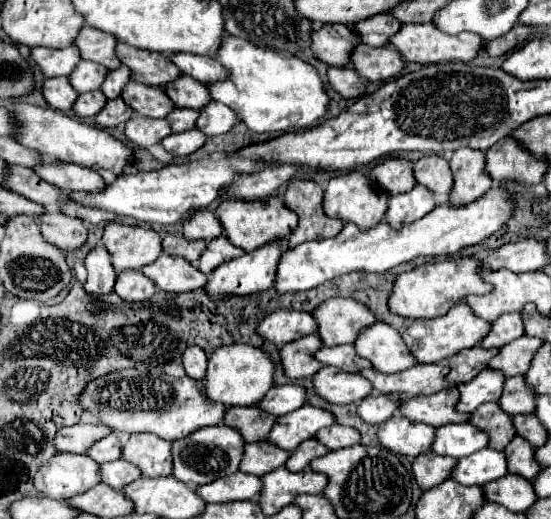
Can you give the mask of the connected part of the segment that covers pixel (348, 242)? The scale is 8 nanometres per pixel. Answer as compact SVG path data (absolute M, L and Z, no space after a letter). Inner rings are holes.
M493 182L491 190L479 200L461 208L451 208L449 204L437 206L429 214L425 214L425 218L407 224L401 230L393 230L391 226L387 226L387 222L379 222L373 230L363 232L349 222L335 238L305 242L297 248L283 250L277 264L277 278L273 288L277 290L277 294L293 294L311 290L349 272L387 272L417 256L455 256L465 246L479 244L481 240L495 234L509 220L511 212L513 204L509 202L505 186Z

